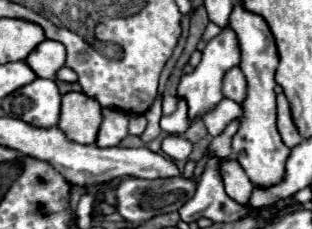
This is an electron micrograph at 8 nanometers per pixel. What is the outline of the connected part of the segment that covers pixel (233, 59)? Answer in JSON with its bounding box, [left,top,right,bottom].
[178,29,240,121]

